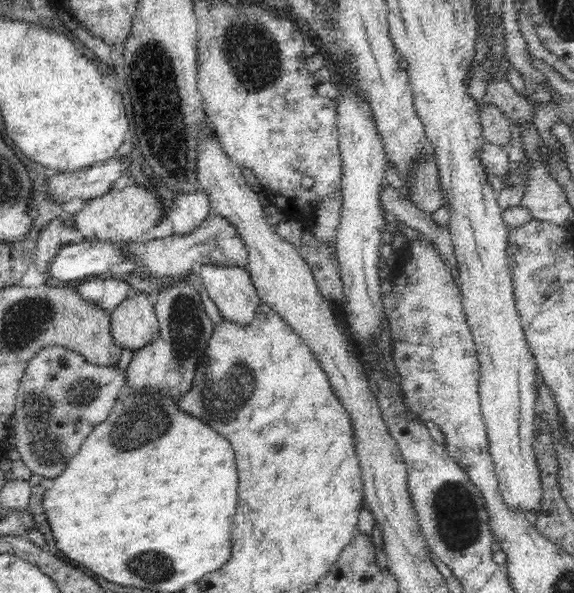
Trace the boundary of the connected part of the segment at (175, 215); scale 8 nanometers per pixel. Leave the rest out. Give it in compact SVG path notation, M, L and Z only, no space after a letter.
M206 190L178 193L166 217L172 222L173 234L189 234L208 216L210 198Z

